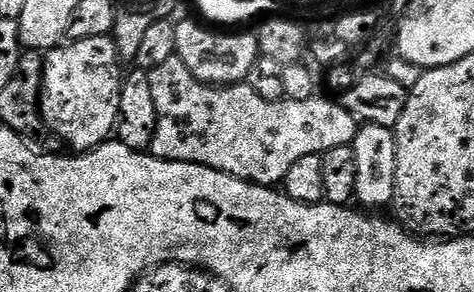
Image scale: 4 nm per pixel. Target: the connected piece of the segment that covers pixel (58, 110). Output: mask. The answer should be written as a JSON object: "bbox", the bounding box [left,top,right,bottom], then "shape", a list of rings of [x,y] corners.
{"bbox":[41,36,123,152],"shape":[[[95,36],[78,42],[69,40],[60,46],[53,47],[45,55],[45,75],[41,85],[41,115],[46,127],[54,130],[73,152],[94,150],[96,146],[110,141],[117,128],[119,116],[119,96],[123,81],[123,59],[113,43],[112,37]]]}

